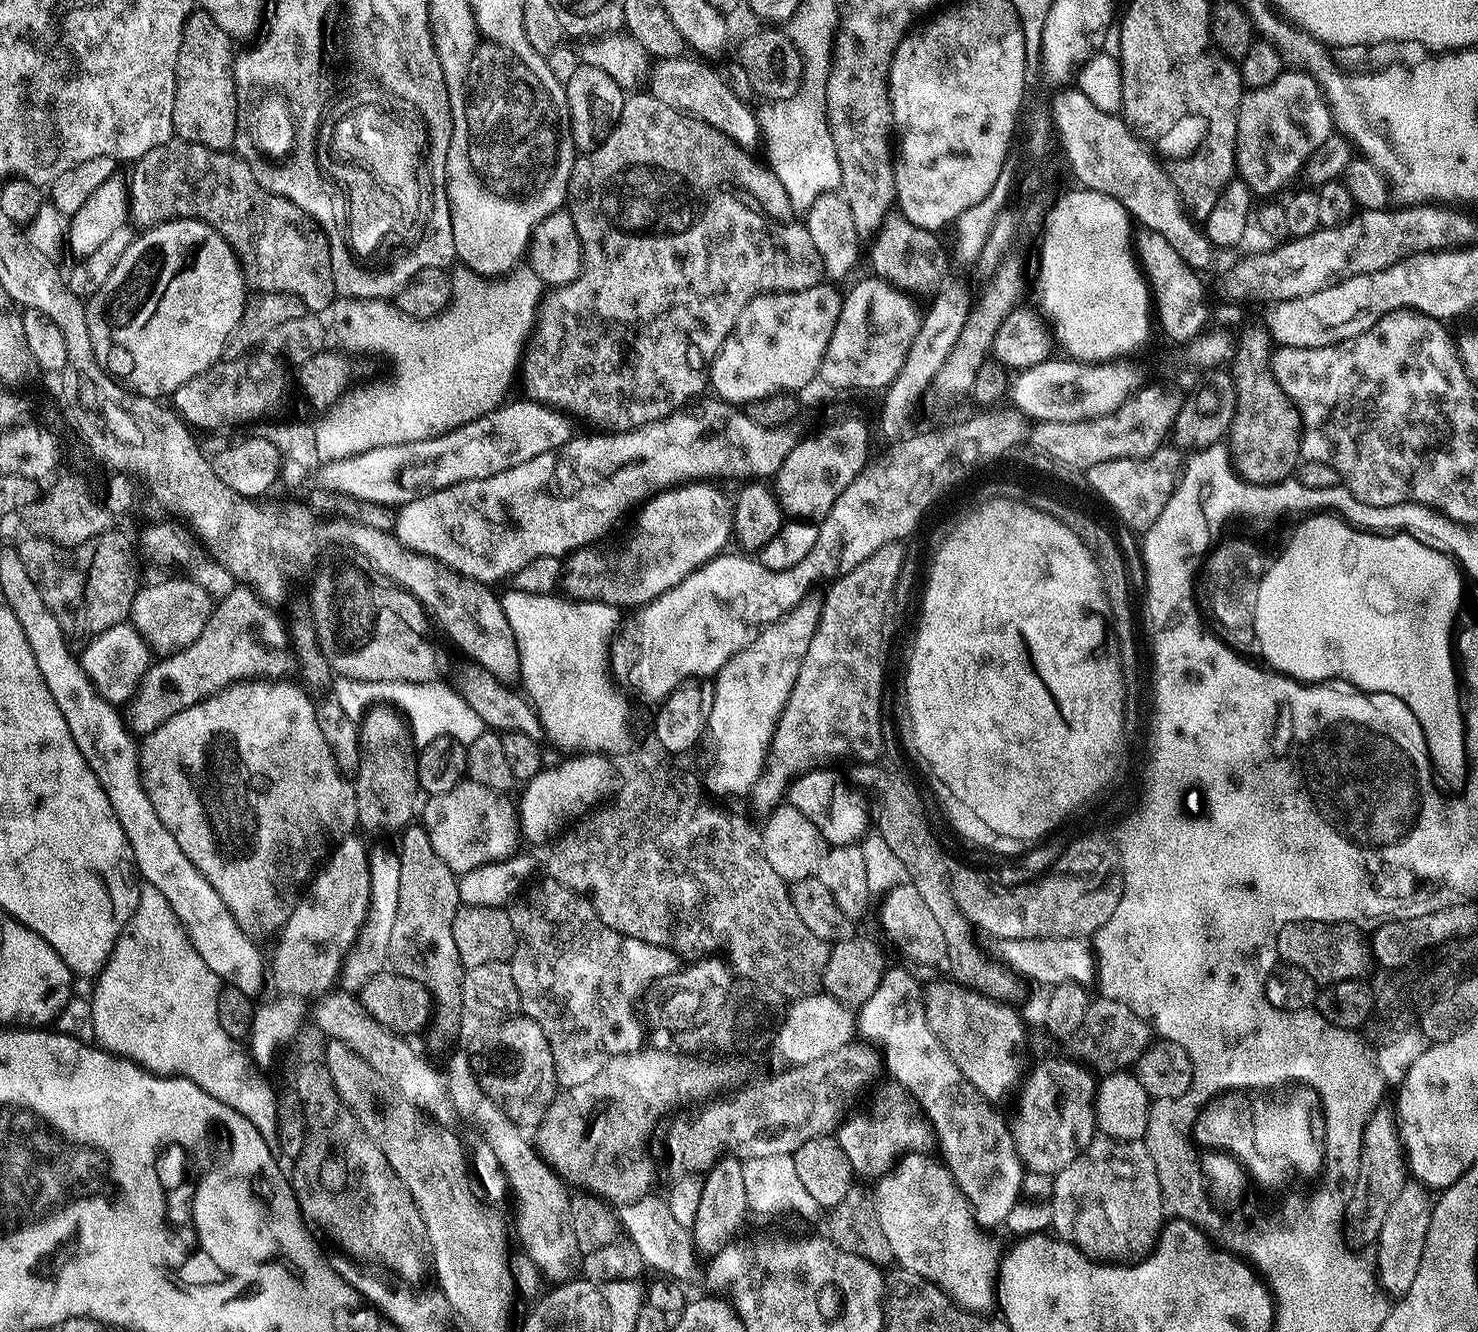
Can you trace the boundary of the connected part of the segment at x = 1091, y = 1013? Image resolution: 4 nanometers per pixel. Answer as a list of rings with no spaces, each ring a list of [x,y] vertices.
[[[1100,996],[1093,999],[1088,1005],[1088,1013],[1080,1028],[1078,1042],[1080,1042],[1081,1057],[1079,1056],[1079,1059],[1081,1061],[1087,1062],[1093,1069],[1101,1068],[1101,1073],[1104,1074],[1119,1072],[1135,1066],[1144,1052],[1152,1047],[1154,1029],[1145,1017],[1134,1014],[1134,1010],[1130,1010],[1130,1006]]]

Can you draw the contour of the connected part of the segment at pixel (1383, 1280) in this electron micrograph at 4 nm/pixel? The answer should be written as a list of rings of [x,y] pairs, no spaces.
[[[1407,1183],[1398,1194],[1398,1198],[1394,1198],[1394,1206],[1390,1206],[1389,1212],[1386,1213],[1386,1222],[1382,1222],[1382,1230],[1376,1239],[1374,1245],[1376,1279],[1379,1287],[1385,1293],[1388,1291],[1392,1298],[1404,1296],[1418,1274],[1418,1266],[1422,1262],[1426,1246],[1426,1230],[1430,1230],[1434,1203],[1433,1197],[1428,1196],[1431,1196],[1429,1191],[1419,1183]]]

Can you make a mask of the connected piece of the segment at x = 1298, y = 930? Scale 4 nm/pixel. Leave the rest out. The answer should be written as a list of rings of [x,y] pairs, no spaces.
[[[1299,920],[1282,926],[1276,939],[1276,956],[1284,959],[1285,965],[1306,970],[1320,986],[1359,980],[1370,965],[1370,948],[1361,929],[1354,924],[1323,924],[1320,920]]]

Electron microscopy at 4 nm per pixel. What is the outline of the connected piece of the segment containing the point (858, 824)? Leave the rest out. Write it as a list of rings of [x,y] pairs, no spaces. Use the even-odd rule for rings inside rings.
[[[809,770],[799,773],[788,784],[786,788],[787,803],[793,804],[822,834],[822,838],[827,840],[829,845],[852,844],[859,841],[861,837],[869,831],[870,812],[864,809],[864,804],[859,796],[854,792],[846,782],[835,776],[832,772],[816,772],[820,770]],[[848,787],[848,788],[847,788]],[[869,824],[869,827],[868,827]]]

